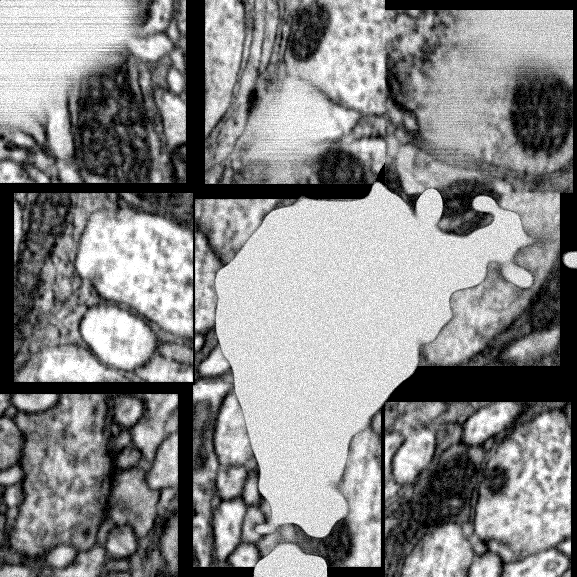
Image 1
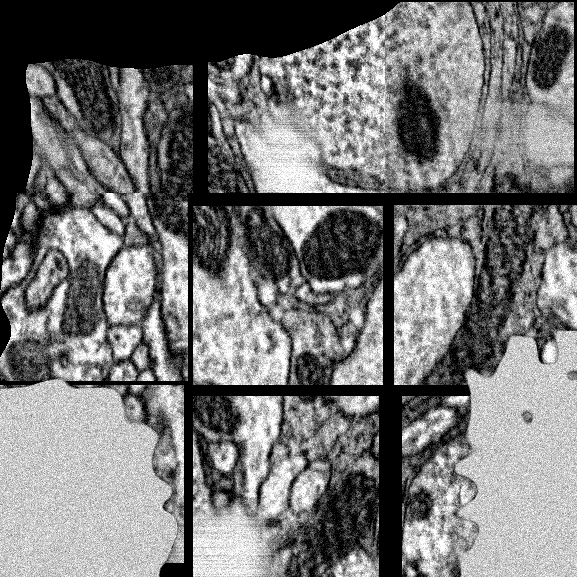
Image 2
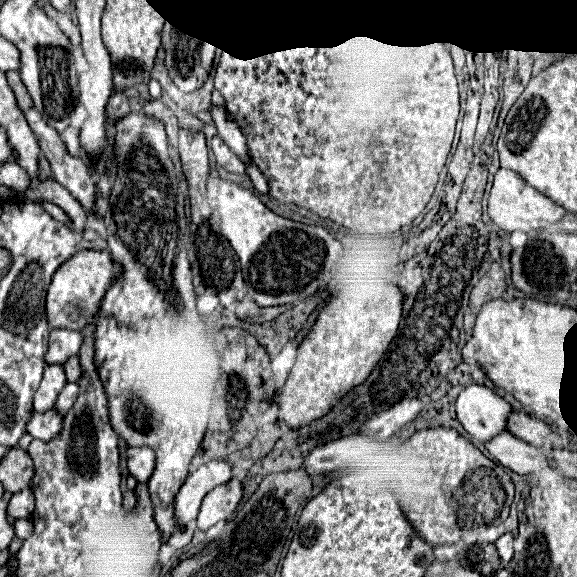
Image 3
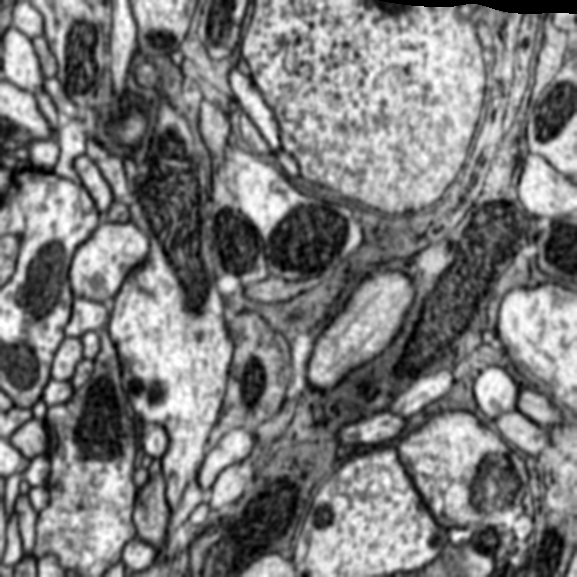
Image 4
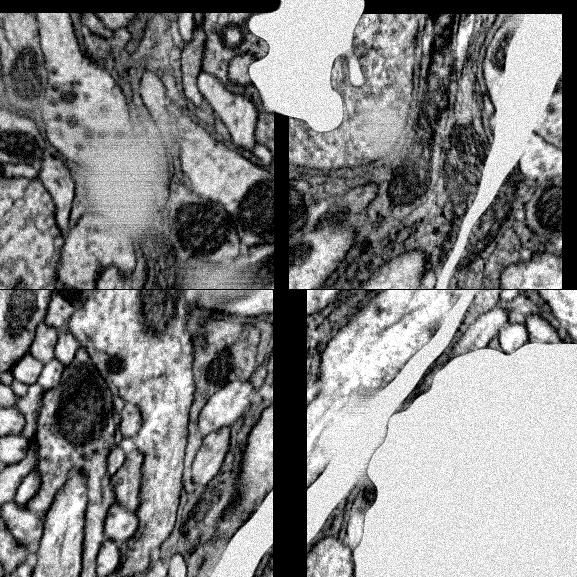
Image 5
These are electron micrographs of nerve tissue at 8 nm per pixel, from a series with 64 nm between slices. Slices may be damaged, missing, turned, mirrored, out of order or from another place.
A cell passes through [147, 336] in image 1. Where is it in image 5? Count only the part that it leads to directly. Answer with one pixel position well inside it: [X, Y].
[513, 340]

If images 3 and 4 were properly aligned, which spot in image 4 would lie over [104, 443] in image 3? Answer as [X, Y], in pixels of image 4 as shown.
[123, 416]

